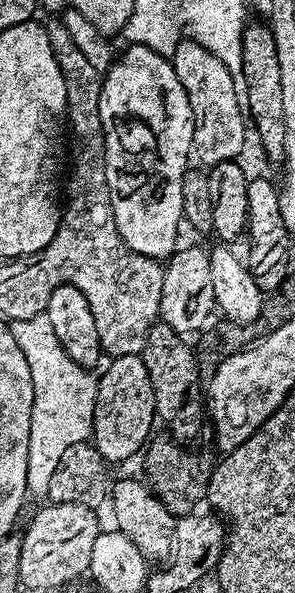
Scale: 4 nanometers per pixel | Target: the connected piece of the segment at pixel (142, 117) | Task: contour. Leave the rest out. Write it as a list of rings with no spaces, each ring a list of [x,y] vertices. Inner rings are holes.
[[[130,44],[128,48],[101,78],[99,119],[105,136],[105,186],[111,191],[111,207],[121,238],[139,255],[168,259],[179,245],[177,224],[180,226],[183,221],[181,180],[191,161],[193,112],[170,58],[162,57],[146,45]]]

